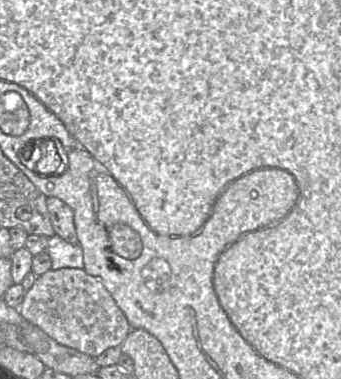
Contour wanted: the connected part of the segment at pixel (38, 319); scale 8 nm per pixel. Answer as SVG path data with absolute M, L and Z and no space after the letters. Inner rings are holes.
M78 268L50 269L37 277L19 307L21 315L58 343L93 358L123 343L131 325L100 281Z

